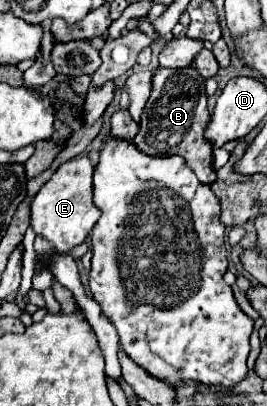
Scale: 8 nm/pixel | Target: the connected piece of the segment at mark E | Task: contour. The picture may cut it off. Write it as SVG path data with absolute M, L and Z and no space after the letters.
M81 155L67 163L61 163L51 179L39 189L31 203L31 225L37 235L45 237L59 253L67 253L87 239L93 225L97 223L99 209L93 205L93 185L91 185L93 165L89 157Z

